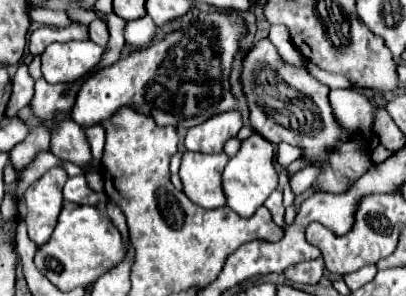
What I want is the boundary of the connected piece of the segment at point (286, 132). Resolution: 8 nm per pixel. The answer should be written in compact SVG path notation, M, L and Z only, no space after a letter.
M269 39L255 41L253 51L243 61L241 81L251 111L251 127L255 127L255 131L259 131L267 141L287 141L291 145L299 145L305 149L305 155L311 157L331 153L331 161L315 163L323 167L323 175L319 175L319 179L315 181L319 191L343 193L343 189L349 189L349 185L353 185L353 181L357 181L357 177L361 177L365 169L373 165L371 157L365 151L365 141L361 139L361 135L349 135L335 123L327 99L329 87L311 77L309 71L283 63Z

